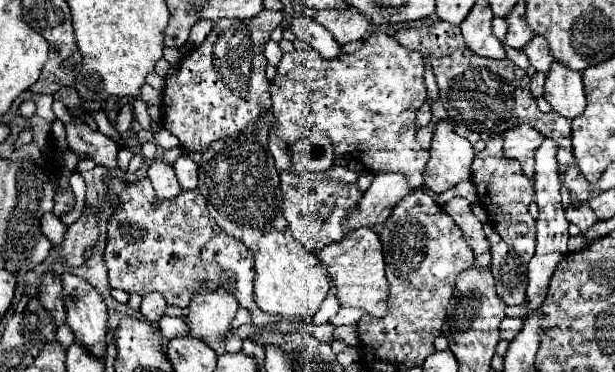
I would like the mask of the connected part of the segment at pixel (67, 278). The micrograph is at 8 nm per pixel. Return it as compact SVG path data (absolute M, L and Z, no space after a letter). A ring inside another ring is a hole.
M70 272L62 274L62 284L68 310L66 316L68 326L88 352L92 352L94 356L104 356L106 354L104 338L108 330L108 314L104 298L92 284Z

